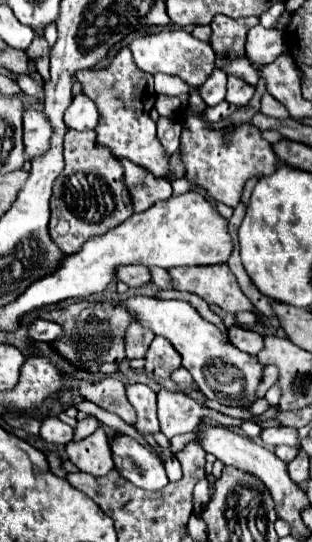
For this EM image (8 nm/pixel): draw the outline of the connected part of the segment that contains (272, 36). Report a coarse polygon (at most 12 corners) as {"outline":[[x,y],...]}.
{"outline":[[258,24],[248,32],[246,56],[254,66],[272,64],[284,34]]}

